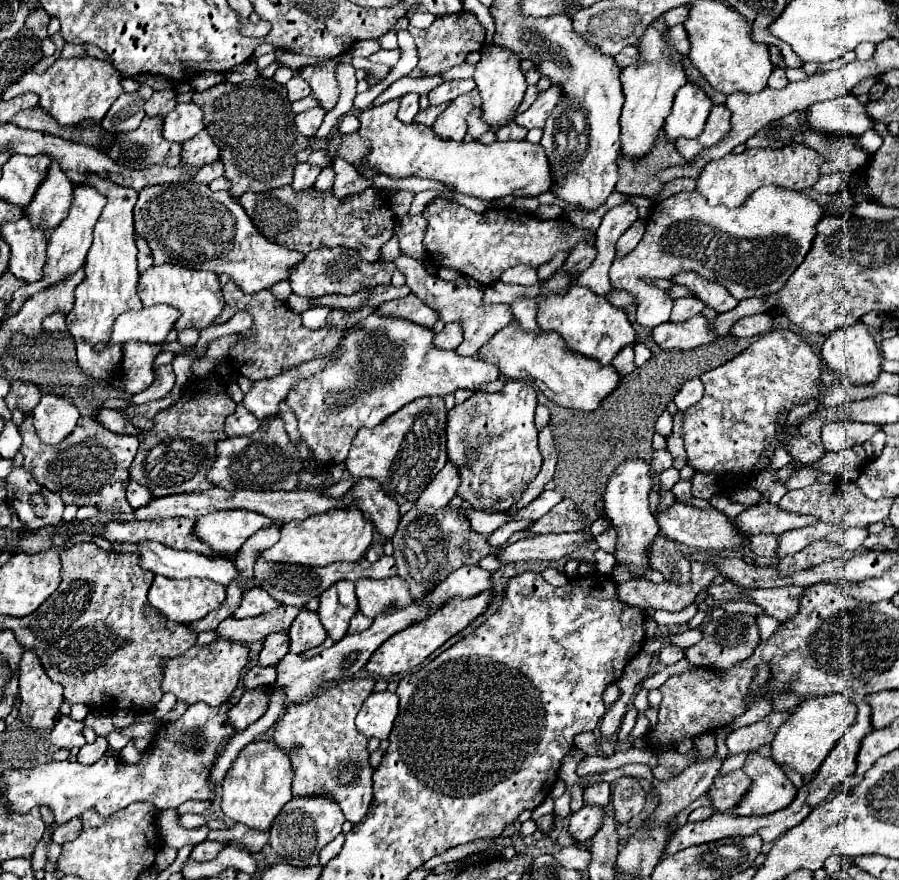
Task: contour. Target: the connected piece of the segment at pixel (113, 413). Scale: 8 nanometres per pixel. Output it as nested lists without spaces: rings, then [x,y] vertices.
[[[102,408],[96,416],[96,422],[102,424],[104,428],[108,428],[110,432],[130,432],[130,434],[136,434],[134,426],[124,420],[124,412],[118,412],[118,410],[108,410],[108,408]]]

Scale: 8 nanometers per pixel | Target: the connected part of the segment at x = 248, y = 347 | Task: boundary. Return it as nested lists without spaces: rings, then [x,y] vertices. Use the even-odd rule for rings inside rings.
[[[228,282],[226,286],[222,286],[222,292],[224,292],[226,308],[224,308],[224,314],[220,314],[218,324],[228,322],[240,310],[246,310],[252,316],[252,328],[242,334],[243,340],[230,346],[230,358],[236,362],[236,368],[244,378],[256,382],[262,378],[274,378],[276,374],[282,374],[284,370],[290,370],[292,366],[300,366],[300,362],[308,362],[312,358],[320,358],[320,354],[332,352],[338,346],[340,336],[346,334],[348,328],[356,326],[364,316],[378,310],[380,304],[408,296],[410,288],[406,284],[400,288],[396,288],[392,284],[376,286],[370,290],[370,296],[366,298],[366,302],[360,306],[358,312],[346,314],[346,310],[342,310],[342,308],[332,308],[330,318],[326,320],[326,326],[320,330],[306,328],[302,324],[300,314],[292,312],[284,302],[274,298],[274,294],[270,290],[260,290],[256,294],[244,294],[234,282]]]

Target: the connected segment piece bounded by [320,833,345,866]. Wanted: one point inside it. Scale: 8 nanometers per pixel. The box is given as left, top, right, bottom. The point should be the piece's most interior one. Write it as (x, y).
(335, 846)

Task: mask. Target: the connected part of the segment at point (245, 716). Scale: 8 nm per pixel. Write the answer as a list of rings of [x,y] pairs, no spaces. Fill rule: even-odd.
[[[264,686],[244,692],[244,696],[240,698],[240,704],[236,704],[228,712],[228,722],[236,728],[236,732],[242,732],[268,710],[268,702],[270,698],[268,694],[264,694]]]

